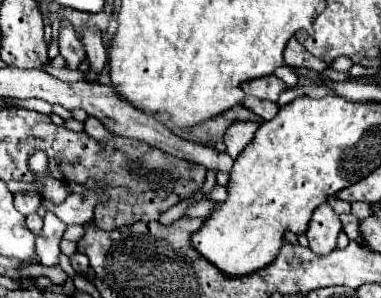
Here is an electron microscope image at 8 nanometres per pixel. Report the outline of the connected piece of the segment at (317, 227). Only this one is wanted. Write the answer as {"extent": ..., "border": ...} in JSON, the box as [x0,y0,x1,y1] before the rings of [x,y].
{"extent":[307,203,341,255],"border":[[[329,203],[319,205],[313,211],[309,229],[307,229],[307,239],[309,239],[309,249],[317,255],[327,255],[337,247],[337,235],[341,231],[341,221],[337,213],[329,207]]]}

